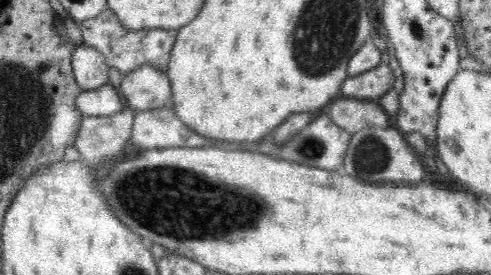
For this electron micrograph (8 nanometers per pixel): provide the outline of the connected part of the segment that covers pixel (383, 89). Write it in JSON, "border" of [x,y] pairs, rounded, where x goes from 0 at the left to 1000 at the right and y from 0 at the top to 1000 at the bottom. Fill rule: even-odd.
{"border":[[[782,215],[762,251],[735,265],[731,276],[707,276],[690,338],[699,356],[770,367],[802,316],[802,295],[807,295],[802,262]]]}

